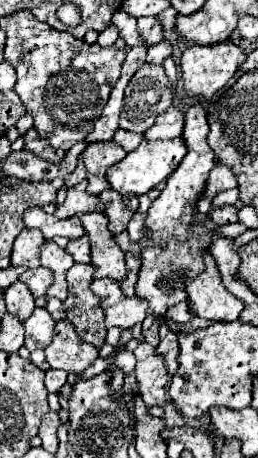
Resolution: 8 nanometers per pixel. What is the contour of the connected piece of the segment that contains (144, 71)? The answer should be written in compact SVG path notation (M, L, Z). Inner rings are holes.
M144 64L132 76L124 92L124 106L120 112L120 128L130 132L144 132L154 124L156 116L172 104L172 86L164 66Z

